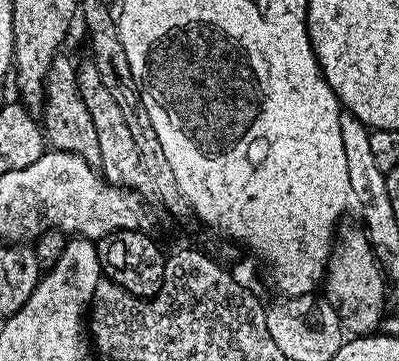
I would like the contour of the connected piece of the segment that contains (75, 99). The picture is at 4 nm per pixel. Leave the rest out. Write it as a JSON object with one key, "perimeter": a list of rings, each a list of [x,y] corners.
{"perimeter":[[[59,54],[53,59],[45,78],[42,127],[47,143],[55,151],[77,152],[88,164],[96,166],[100,162],[98,133],[94,131],[94,122],[90,119],[90,110],[86,110],[86,102],[82,102],[82,90],[78,90],[77,67],[77,61],[72,61],[65,54]]]}

